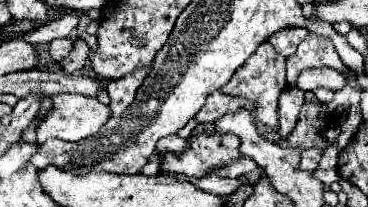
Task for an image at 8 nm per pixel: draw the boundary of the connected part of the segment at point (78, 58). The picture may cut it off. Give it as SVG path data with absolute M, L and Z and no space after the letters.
M76 38L76 40L74 40L74 46L72 46L72 52L62 60L64 72L66 72L66 74L72 74L74 70L82 68L84 62L86 62L86 58L88 58L88 54L90 54L88 44L86 44L82 38Z

